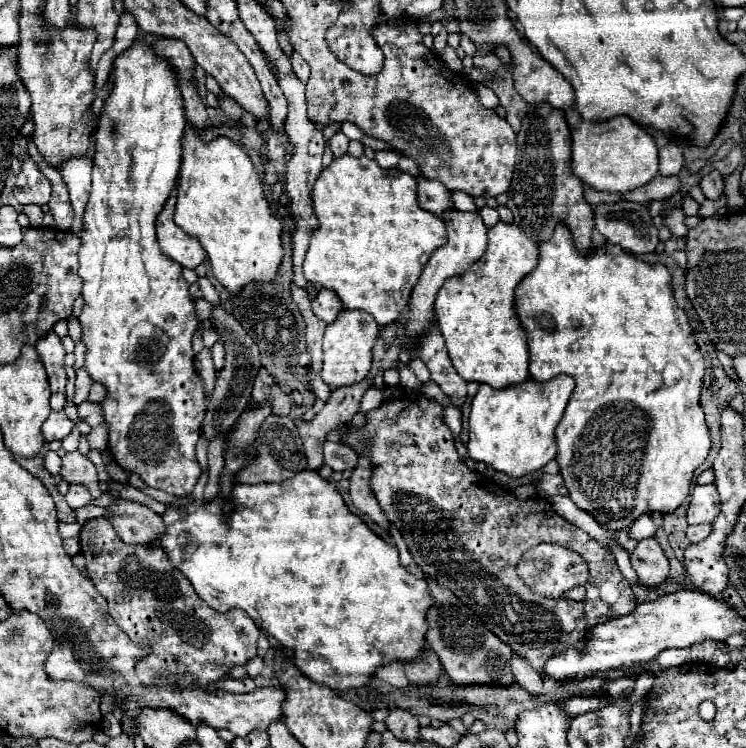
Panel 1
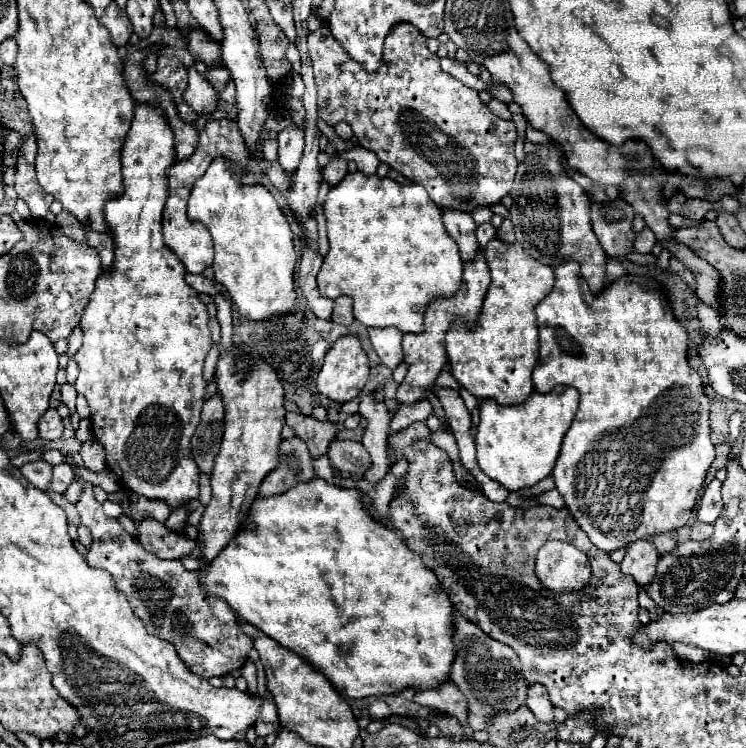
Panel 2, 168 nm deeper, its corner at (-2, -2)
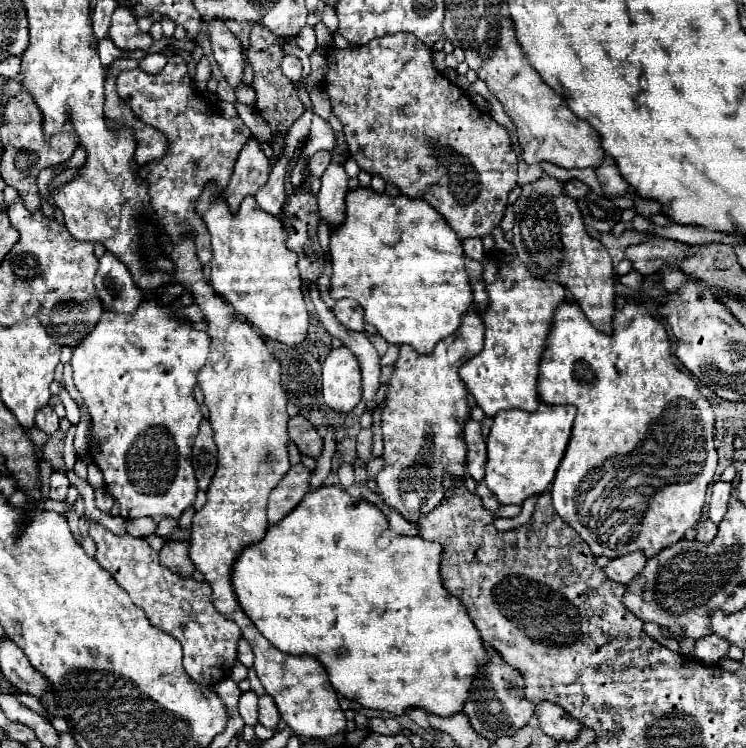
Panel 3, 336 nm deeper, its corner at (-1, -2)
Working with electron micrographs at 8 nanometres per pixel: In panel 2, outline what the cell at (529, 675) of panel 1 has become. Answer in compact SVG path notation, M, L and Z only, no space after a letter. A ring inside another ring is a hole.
M529 686L529 698L525 702L525 706L535 714L535 718L539 722L553 722L555 716L553 716L553 704L547 696L547 690L545 686Z

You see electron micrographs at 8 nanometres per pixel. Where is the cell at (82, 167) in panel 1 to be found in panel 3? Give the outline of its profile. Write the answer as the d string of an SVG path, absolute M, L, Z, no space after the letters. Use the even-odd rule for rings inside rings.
M108 252L100 258L94 286L104 308L110 306L110 310L116 312L134 312L142 300L142 290L134 286L134 278L130 270L126 270L126 264Z

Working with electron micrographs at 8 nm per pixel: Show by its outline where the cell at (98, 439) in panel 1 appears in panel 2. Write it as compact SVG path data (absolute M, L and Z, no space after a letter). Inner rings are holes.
M95 440L83 442L79 454L81 454L81 458L85 462L85 468L89 472L101 472L101 470L107 468L105 466L105 452L103 452L103 448L99 448L99 444Z

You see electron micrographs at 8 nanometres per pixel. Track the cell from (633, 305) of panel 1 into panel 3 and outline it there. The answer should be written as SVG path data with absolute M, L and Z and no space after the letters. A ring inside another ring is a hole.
M624 298L624 306L614 310L610 334L596 330L574 300L560 302L558 308L554 310L554 318L552 318L550 332L546 338L546 348L544 348L544 354L540 360L538 396L542 402L548 402L548 404L574 404L578 408L566 454L558 466L558 474L552 484L552 500L554 500L554 508L562 516L562 520L568 522L580 534L582 540L586 540L586 544L590 546L590 550L596 556L618 558L618 556L630 554L634 550L642 550L650 558L650 556L656 556L658 550L678 542L686 530L696 526L696 522L702 514L704 500L706 500L706 488L712 482L712 476L714 476L716 464L718 464L718 456L716 456L716 448L714 448L714 412L712 412L712 404L708 402L708 398L700 392L700 386L688 374L684 374L682 370L676 368L676 364L672 360L670 338L666 334L666 328L648 312L648 308L642 302L636 302L634 298ZM634 452L642 454L642 458L614 458L614 456L626 456L626 454L634 454ZM662 462L666 462L666 468L672 468L672 470L666 470L666 482L674 482L674 486L662 486L662 490L658 490L658 494L654 494L654 474L658 474L658 470L662 470ZM624 468L632 470L632 474L624 474Z

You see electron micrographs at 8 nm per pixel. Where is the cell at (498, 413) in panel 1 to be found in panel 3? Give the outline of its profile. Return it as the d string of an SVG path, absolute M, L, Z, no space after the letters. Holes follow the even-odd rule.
M540 402L536 412L506 410L494 416L494 424L486 438L488 460L484 482L500 504L522 504L528 496L544 492L550 486L564 456L574 416L574 406L550 406L546 402Z

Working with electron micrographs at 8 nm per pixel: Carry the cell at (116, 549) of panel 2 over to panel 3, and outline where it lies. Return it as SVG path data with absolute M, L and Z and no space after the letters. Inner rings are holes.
M92 522L90 538L96 542L96 560L112 578L130 594L132 602L140 606L158 630L174 636L184 650L184 670L202 686L214 686L228 678L238 656L238 642L242 632L232 620L226 620L214 610L210 584L182 578L158 562L158 552L150 548L144 538L130 534L116 536L104 526Z

